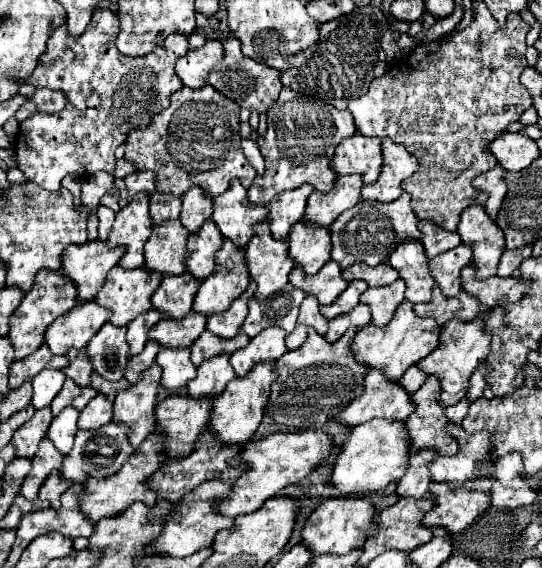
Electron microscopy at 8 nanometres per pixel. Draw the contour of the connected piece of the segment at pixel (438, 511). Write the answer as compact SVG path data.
M477 480L469 484L467 488L453 486L451 482L431 482L429 490L437 496L435 506L425 514L423 524L425 526L445 526L451 534L465 530L469 524L475 522L477 516L481 516L489 508L489 486L493 480Z

